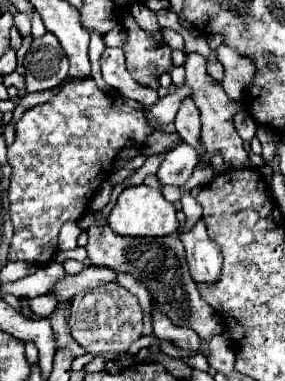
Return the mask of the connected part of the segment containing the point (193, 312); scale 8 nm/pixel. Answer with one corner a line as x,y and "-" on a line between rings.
91,225
87,229
89,243
87,243
87,257
91,265
97,267
107,267
115,273
131,273
131,275
141,275
139,283
149,291
151,299
155,305
161,309
165,317
173,321
177,327
189,327
193,329
199,337
201,343
199,353
207,355
207,341
213,335
221,333
221,317
205,303
199,299
197,285
189,273
187,261
185,261
185,249
177,233
165,235
165,237
119,237
109,227
101,225

